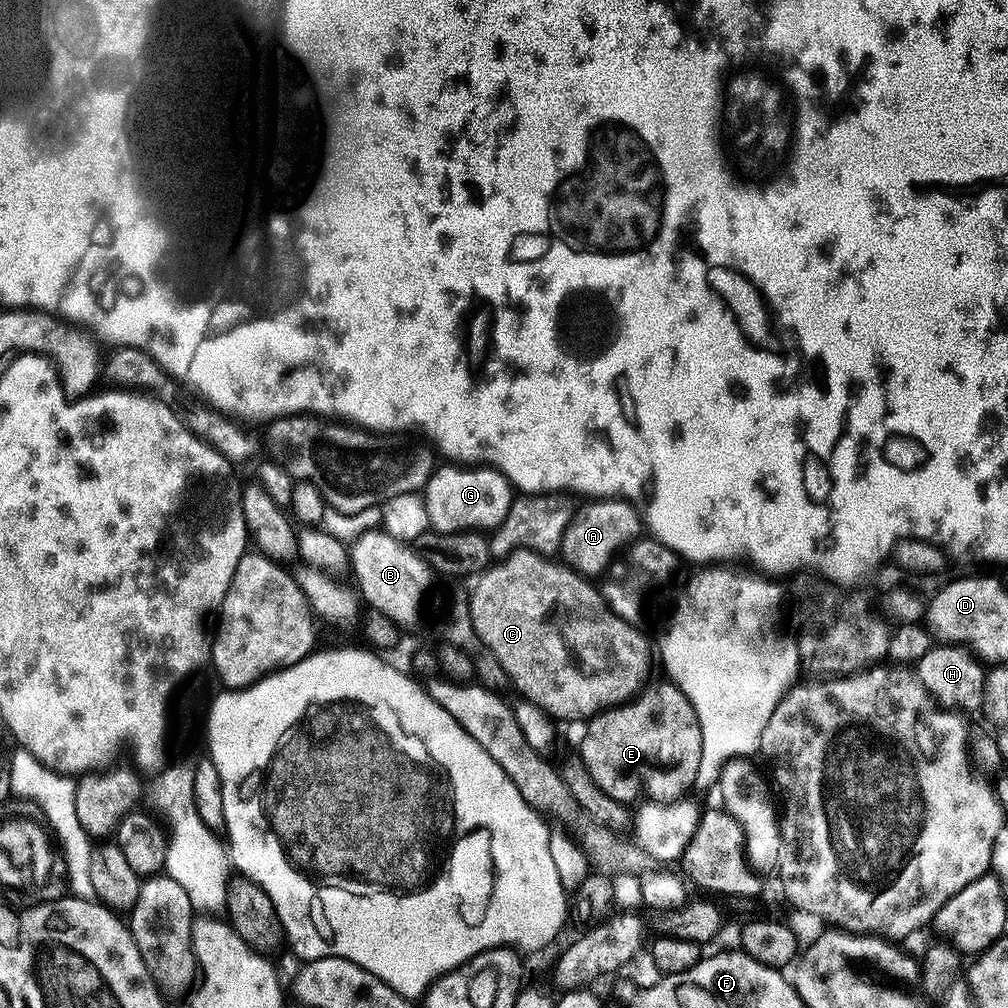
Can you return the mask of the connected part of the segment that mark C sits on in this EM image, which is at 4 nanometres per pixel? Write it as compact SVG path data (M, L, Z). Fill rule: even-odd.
M519 548L516 552L511 552L509 556L497 559L495 563L485 568L475 577L474 583L476 585L470 588L469 612L472 615L473 629L477 632L481 645L498 660L511 685L514 684L521 692L520 696L525 701L536 704L548 716L557 721L560 719L587 722L593 716L597 716L599 712L604 711L605 708L613 708L617 704L631 699L643 687L644 678L648 674L648 667L651 666L652 660L654 664L653 645L651 643L648 645L647 638L636 629L637 625L633 621L624 619L619 611L611 612L608 609L611 608L609 601L601 595L601 589L597 585L592 585L595 583L591 579L581 576L575 568L568 567L559 559L549 558L543 552L532 552L528 548Z

